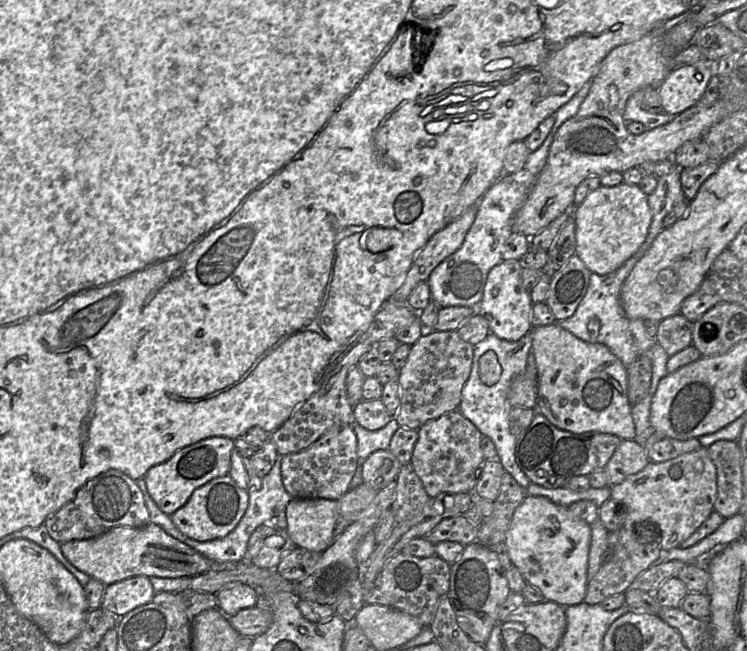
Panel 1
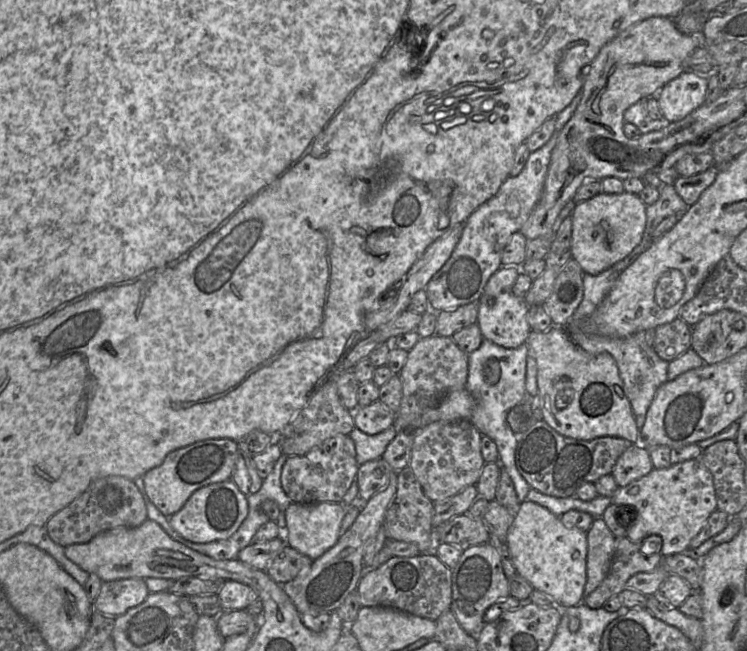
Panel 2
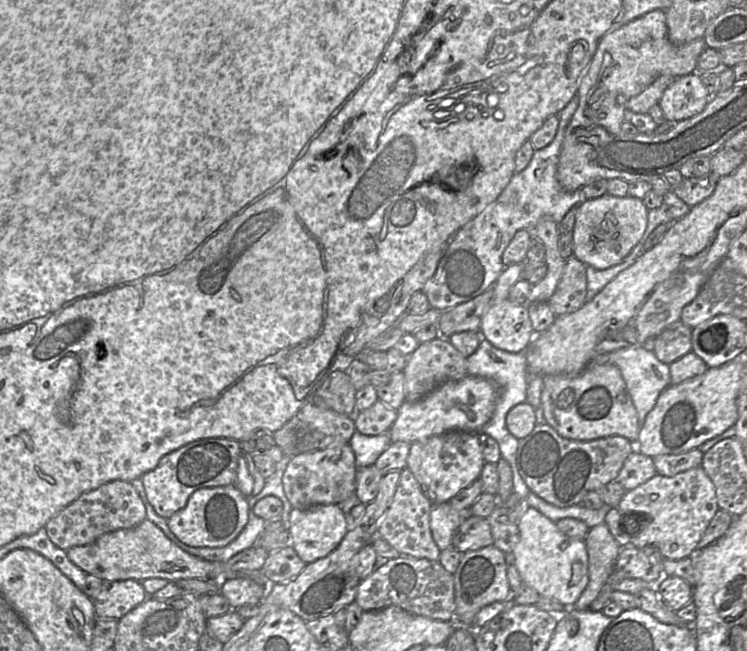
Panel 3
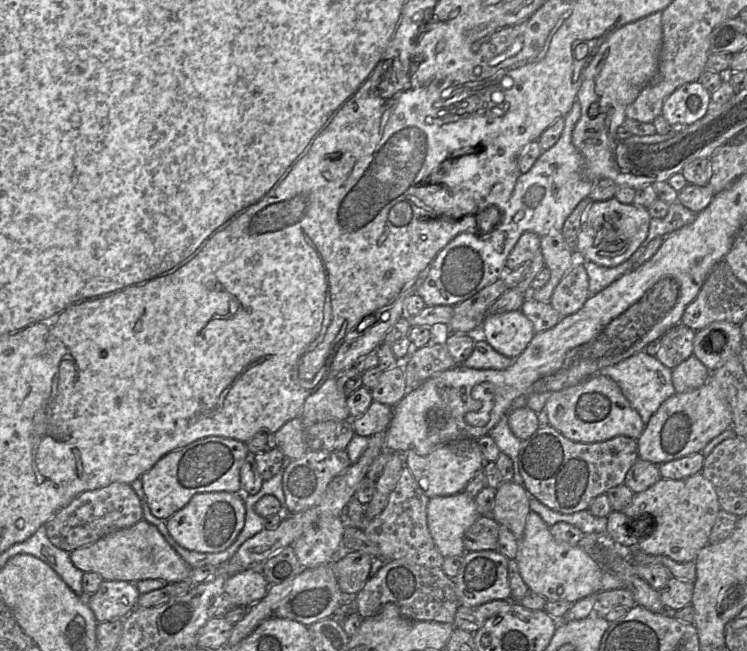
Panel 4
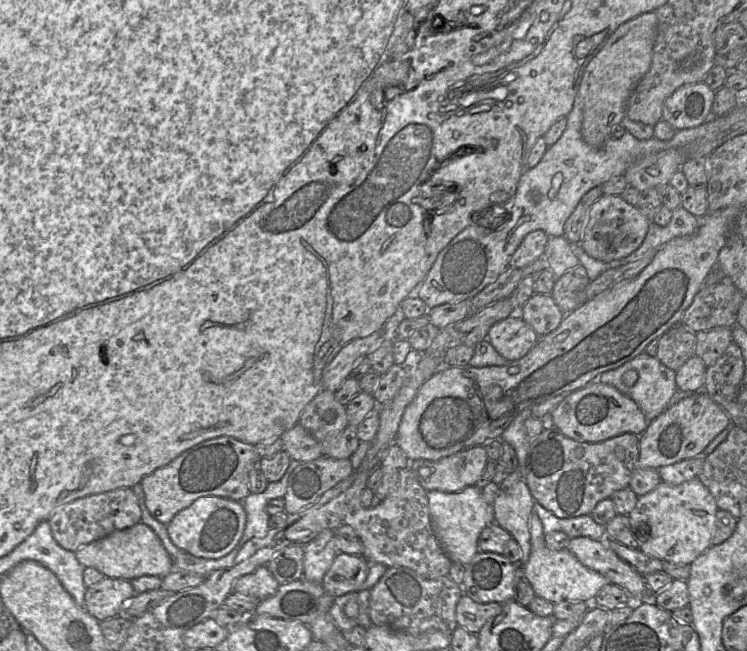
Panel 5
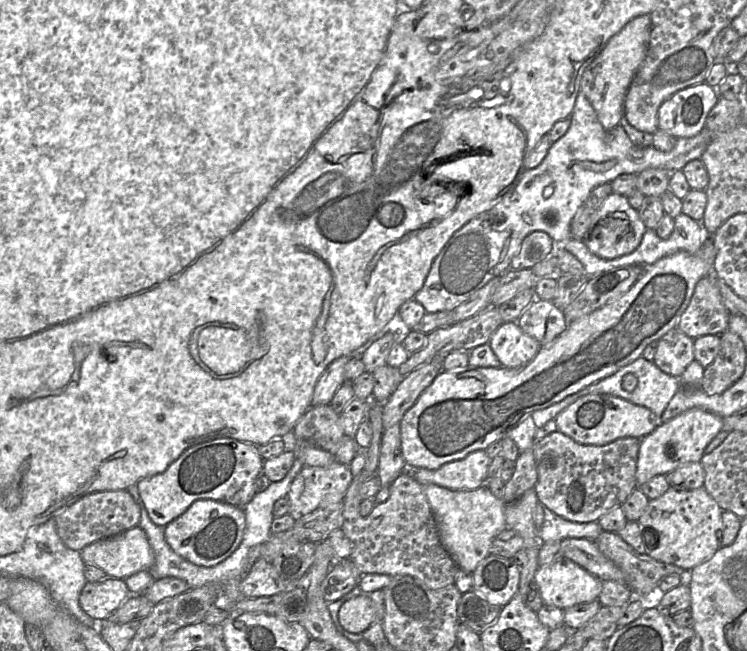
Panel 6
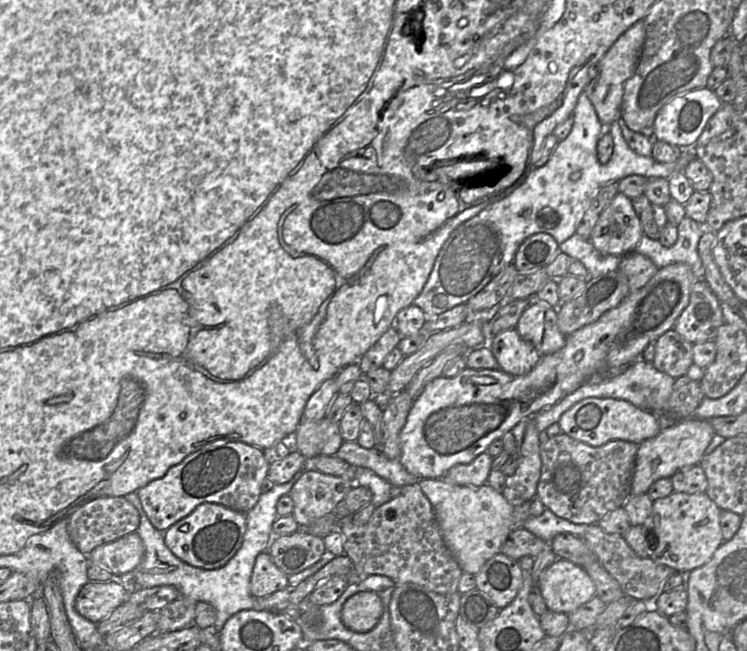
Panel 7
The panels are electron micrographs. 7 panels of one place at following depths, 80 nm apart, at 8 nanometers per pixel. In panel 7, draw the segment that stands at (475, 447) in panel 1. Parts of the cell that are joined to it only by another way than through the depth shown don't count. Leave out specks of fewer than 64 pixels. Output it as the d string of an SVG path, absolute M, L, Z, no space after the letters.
M487 452L481 453L469 464L457 464L451 467L443 477L445 482L469 487L480 487L487 483L493 457Z

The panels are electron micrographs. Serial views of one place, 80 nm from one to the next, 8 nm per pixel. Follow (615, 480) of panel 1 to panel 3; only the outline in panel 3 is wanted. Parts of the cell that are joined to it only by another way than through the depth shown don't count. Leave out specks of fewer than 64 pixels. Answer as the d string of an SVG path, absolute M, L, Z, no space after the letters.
M635 449L625 460L617 478L623 487L633 490L657 474L653 458Z

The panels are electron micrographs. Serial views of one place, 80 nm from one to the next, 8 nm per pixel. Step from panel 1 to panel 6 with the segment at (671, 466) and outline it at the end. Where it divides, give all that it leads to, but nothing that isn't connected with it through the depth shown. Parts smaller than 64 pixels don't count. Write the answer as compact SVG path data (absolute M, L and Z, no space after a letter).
M670 487L663 495L649 500L637 522L642 525L645 553L653 559L690 571L709 560L722 546L720 541L722 508L705 487L677 490Z

